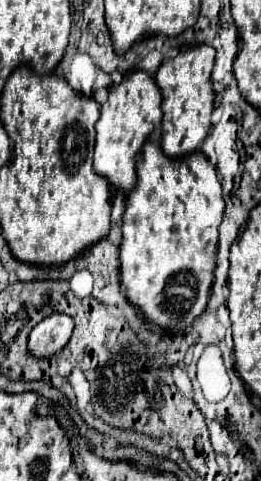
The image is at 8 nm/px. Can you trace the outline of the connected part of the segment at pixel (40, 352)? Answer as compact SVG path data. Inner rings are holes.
M52 313L42 319L28 337L28 351L34 357L52 357L66 347L72 335L72 319L62 313Z

